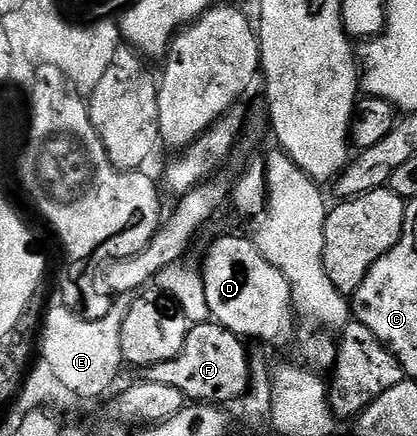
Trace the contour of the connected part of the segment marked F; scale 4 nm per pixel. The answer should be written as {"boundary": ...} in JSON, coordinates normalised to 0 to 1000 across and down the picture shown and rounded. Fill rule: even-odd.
{"boundary":[[[511,734],[463,743],[451,757],[436,805],[417,814],[417,823],[398,823],[398,833],[362,839],[353,849],[350,872],[420,888],[441,901],[453,922],[537,933],[544,920],[573,922],[595,894],[595,800],[578,775]]]}

